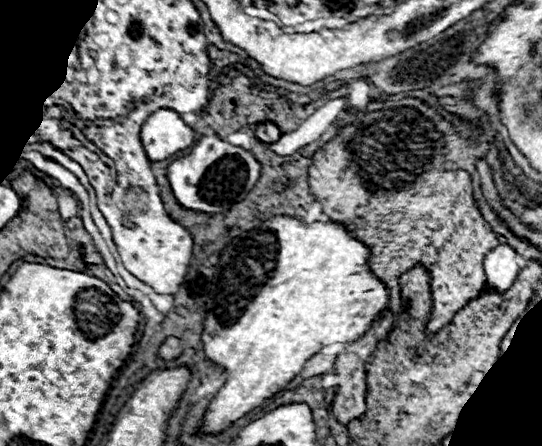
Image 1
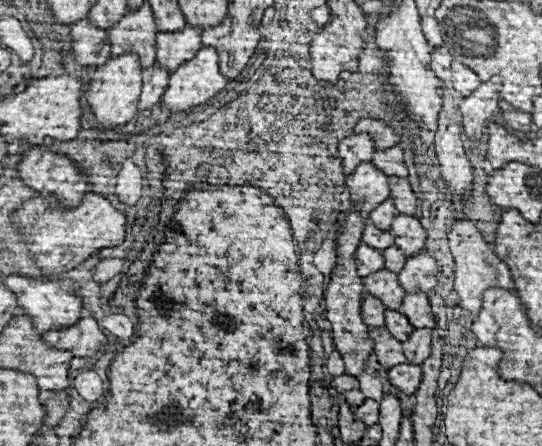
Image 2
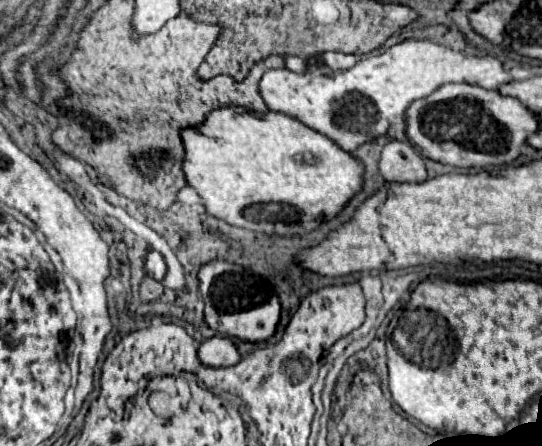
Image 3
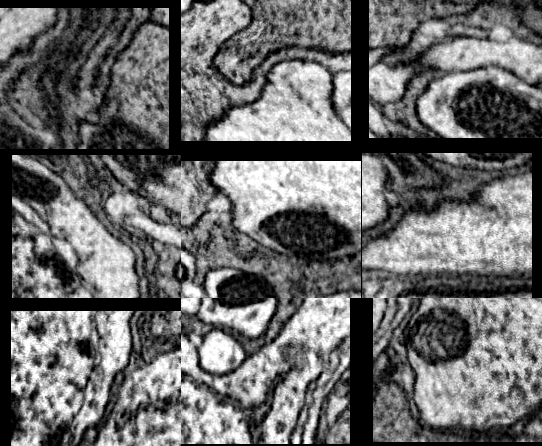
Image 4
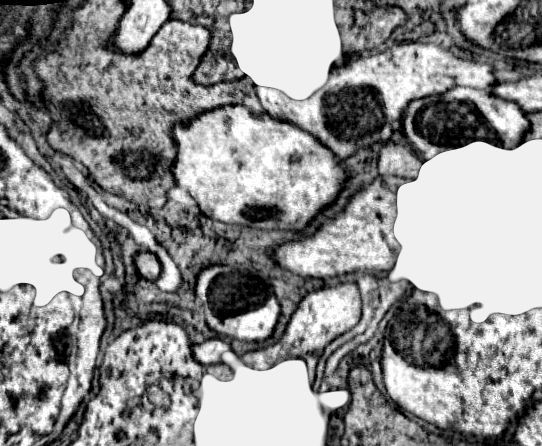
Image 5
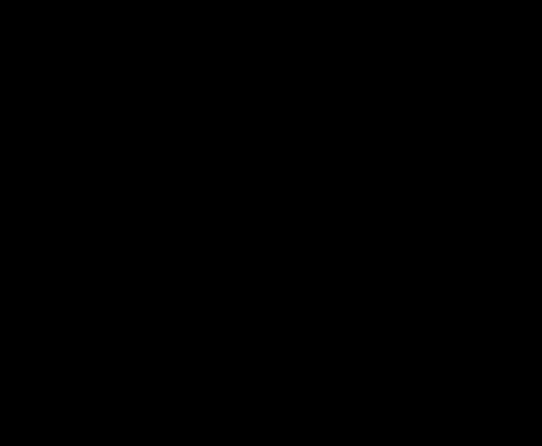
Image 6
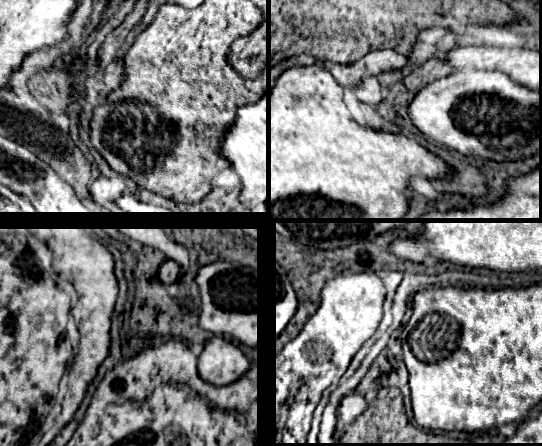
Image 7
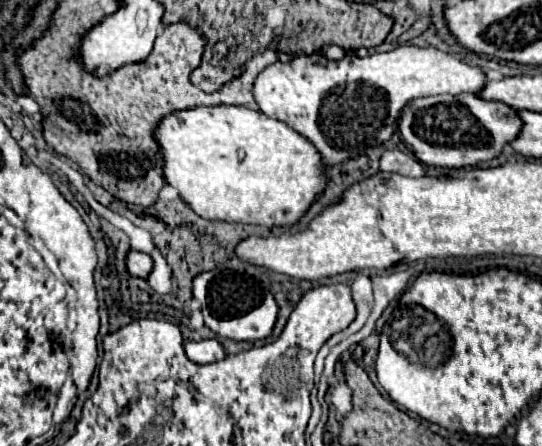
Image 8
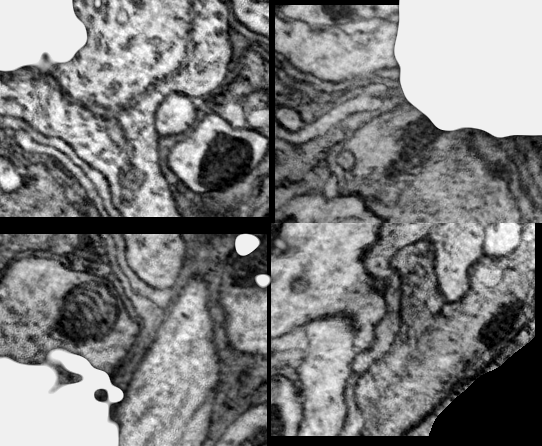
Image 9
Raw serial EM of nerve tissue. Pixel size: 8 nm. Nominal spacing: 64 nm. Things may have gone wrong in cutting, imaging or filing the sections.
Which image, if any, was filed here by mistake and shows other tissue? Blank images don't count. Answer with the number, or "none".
2

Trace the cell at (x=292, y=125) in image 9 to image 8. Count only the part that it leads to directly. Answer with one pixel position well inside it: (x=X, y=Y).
(x=141, y=265)

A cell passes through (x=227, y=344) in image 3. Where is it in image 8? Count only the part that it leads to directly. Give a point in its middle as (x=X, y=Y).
(x=208, y=352)

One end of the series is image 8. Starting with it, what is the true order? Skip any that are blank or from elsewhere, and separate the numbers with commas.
8, 5, 3, 9, 4, 7, 1

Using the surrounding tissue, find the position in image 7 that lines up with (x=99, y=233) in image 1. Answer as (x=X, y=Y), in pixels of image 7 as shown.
(x=362, y=369)

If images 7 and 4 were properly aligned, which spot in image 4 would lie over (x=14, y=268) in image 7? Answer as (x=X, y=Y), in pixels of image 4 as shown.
(x=40, y=268)

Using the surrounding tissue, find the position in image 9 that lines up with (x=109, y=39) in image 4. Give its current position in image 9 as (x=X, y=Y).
(x=515, y=192)

